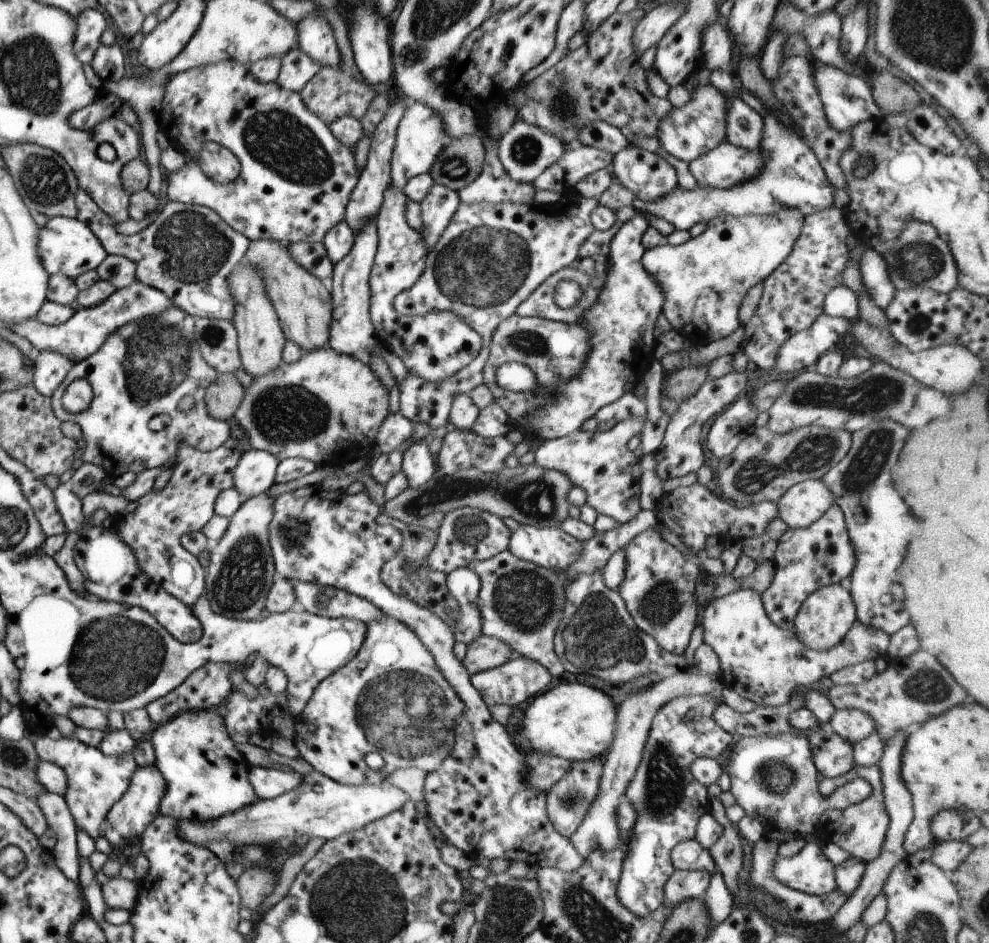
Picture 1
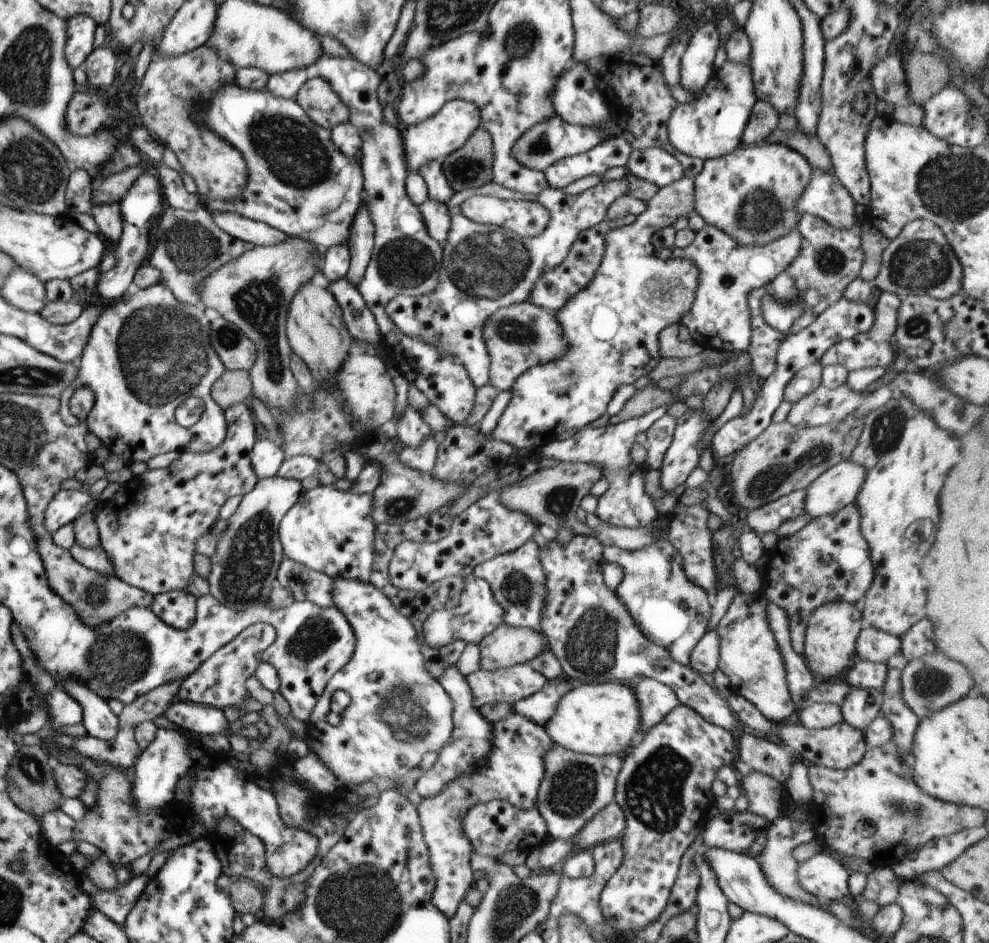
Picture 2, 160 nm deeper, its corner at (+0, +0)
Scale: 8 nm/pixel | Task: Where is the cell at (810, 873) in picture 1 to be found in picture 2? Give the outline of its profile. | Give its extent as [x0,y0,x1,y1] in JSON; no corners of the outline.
[798,852,850,901]

